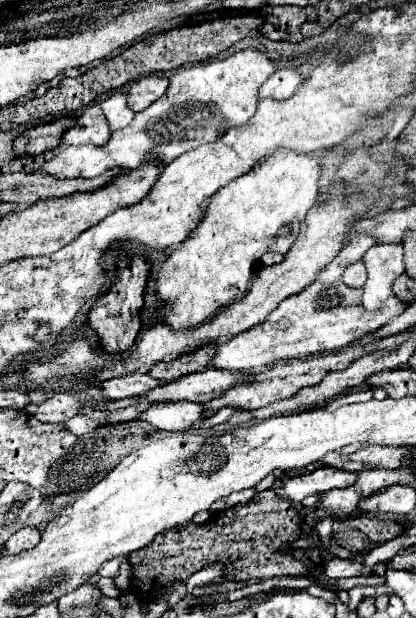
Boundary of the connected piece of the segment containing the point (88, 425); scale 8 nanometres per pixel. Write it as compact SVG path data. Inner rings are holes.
M74 416L64 424L64 428L68 428L68 432L72 432L76 436L82 436L82 434L88 434L88 432L96 430L98 424L94 424L94 420L90 420L86 416Z

